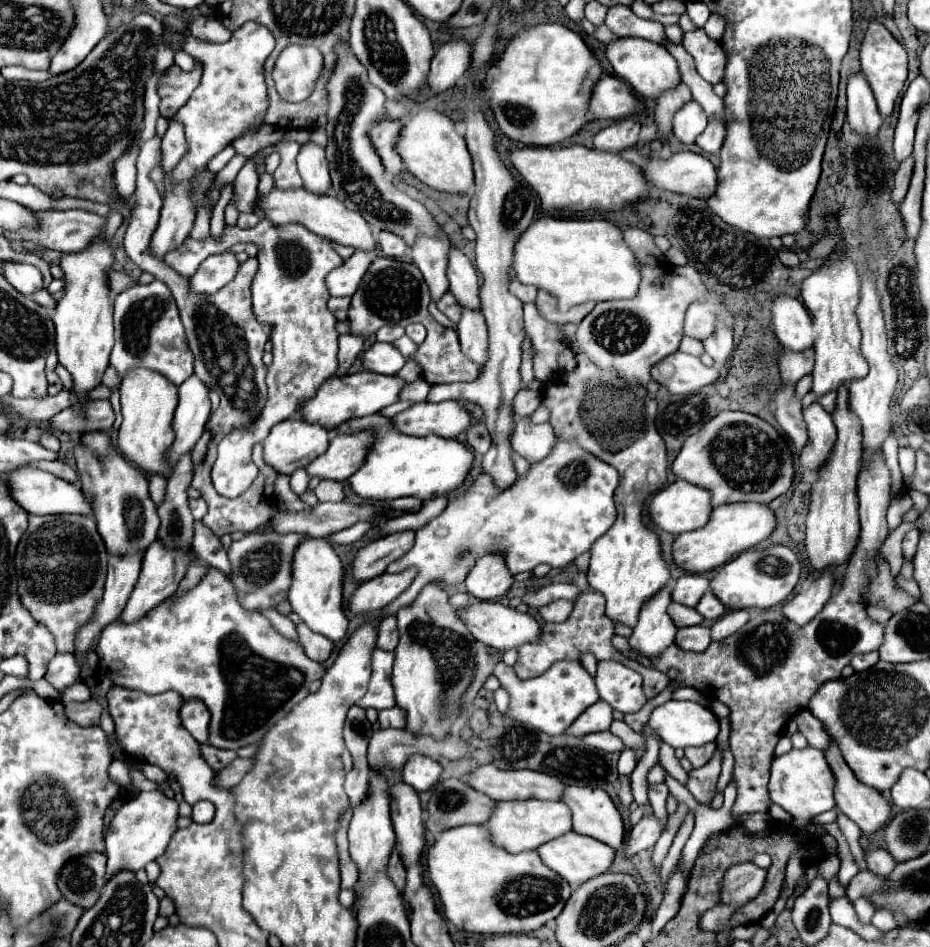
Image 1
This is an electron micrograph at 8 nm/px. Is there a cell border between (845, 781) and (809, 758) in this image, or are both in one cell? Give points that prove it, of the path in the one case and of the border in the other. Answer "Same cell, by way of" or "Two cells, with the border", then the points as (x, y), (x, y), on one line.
Two cells, with the border (825, 752), (827, 764), (830, 765), (830, 767), (832, 768), (835, 777), (834, 799), (836, 802), (836, 808)

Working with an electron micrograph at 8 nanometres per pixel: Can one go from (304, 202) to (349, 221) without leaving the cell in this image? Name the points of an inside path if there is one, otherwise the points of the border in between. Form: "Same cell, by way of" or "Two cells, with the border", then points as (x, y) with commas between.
Same cell, by way of (327, 214)

